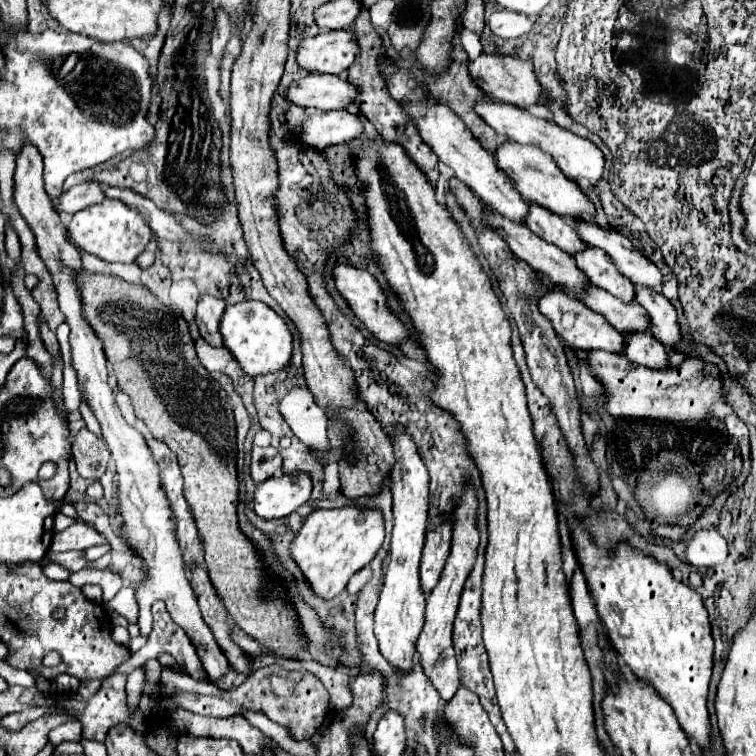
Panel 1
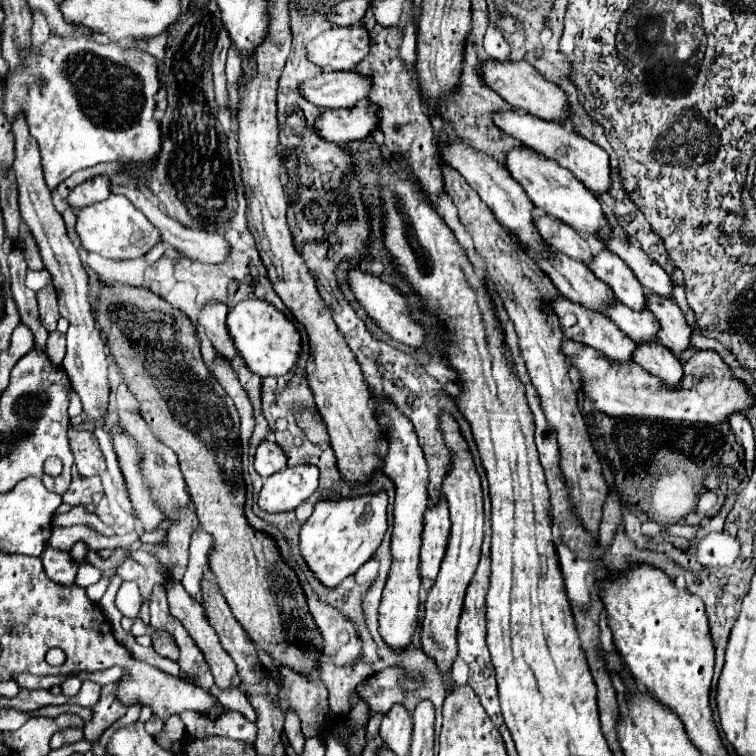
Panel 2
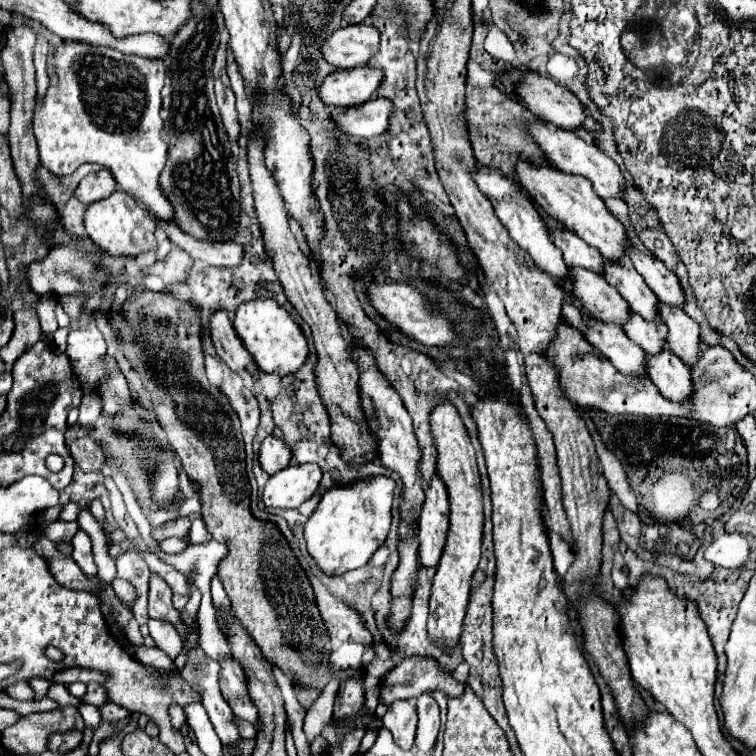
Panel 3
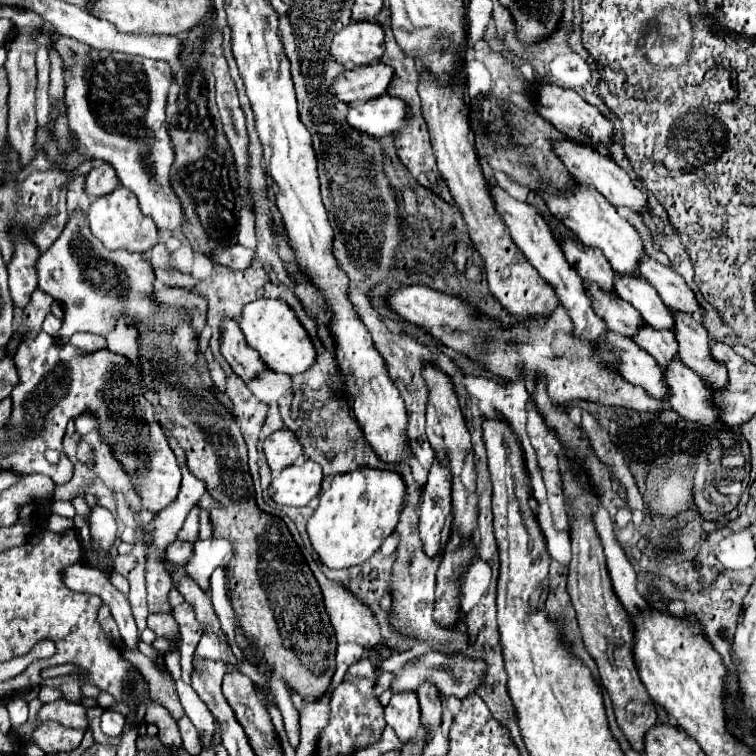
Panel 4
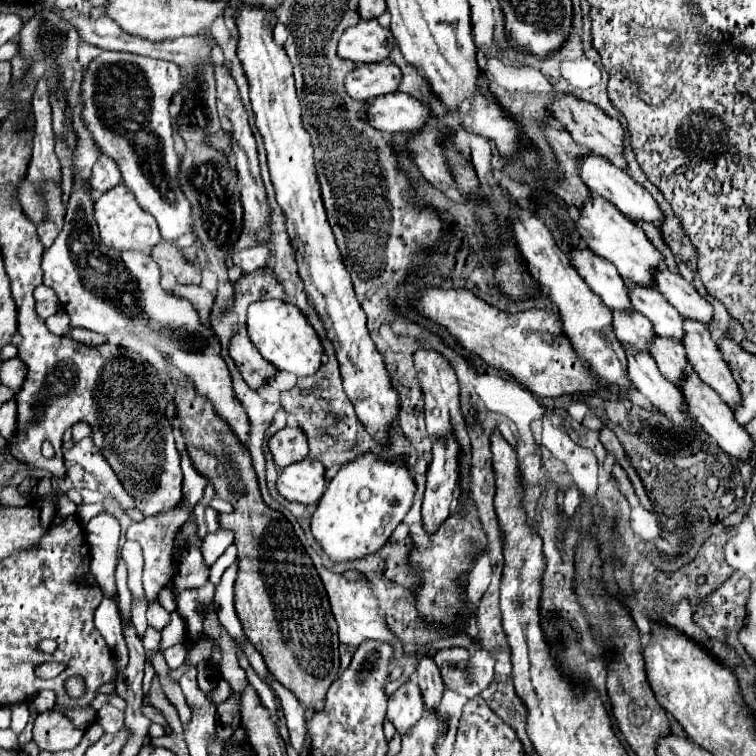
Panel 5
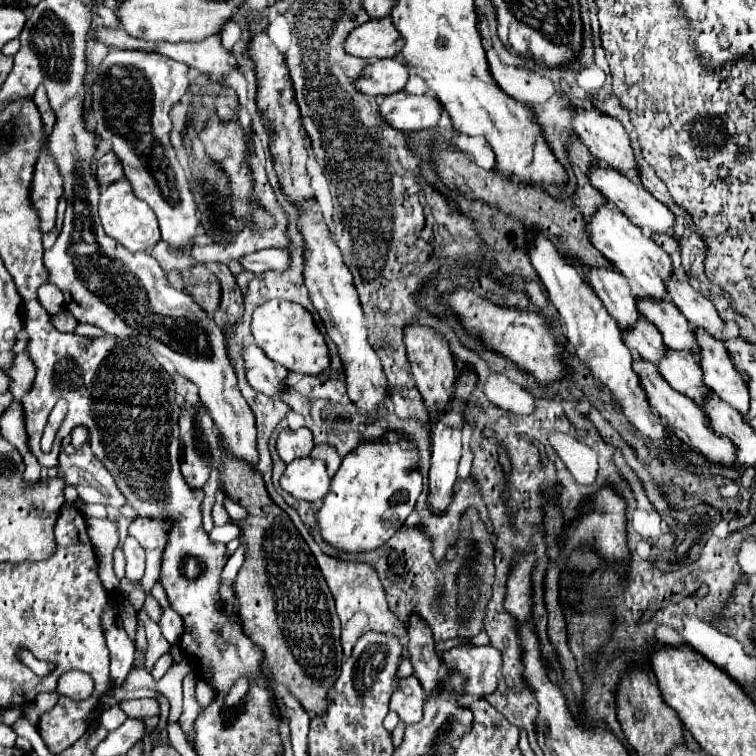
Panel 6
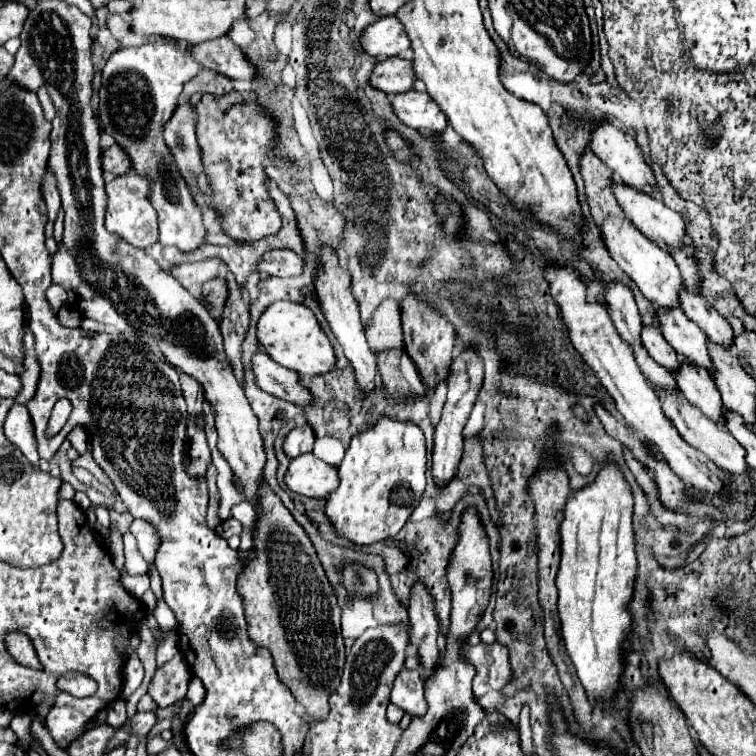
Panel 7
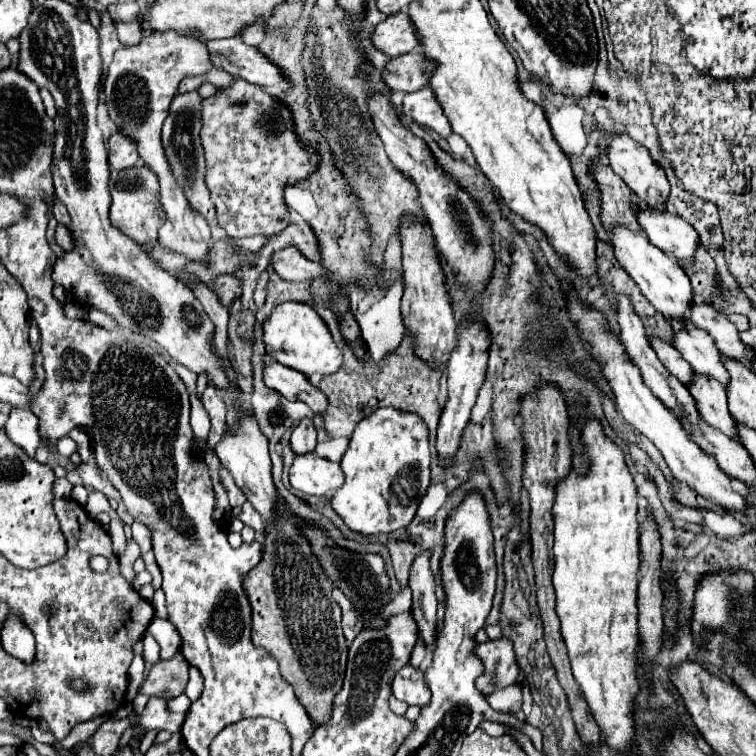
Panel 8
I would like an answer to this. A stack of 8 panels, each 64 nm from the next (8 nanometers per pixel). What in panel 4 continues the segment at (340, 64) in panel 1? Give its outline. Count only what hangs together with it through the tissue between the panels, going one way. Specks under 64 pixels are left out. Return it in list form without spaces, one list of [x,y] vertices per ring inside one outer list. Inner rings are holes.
[[[354,22],[332,40],[332,56],[340,64],[372,64],[384,54],[384,30],[378,22]]]

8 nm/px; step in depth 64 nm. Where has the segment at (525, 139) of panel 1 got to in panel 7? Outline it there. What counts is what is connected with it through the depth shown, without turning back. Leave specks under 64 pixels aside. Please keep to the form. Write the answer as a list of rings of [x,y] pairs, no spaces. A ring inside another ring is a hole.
[[[614,184],[616,198],[624,208],[630,222],[652,242],[670,248],[684,248],[688,240],[686,222],[674,210],[670,210],[664,202],[654,200],[648,194],[636,192],[626,184]]]

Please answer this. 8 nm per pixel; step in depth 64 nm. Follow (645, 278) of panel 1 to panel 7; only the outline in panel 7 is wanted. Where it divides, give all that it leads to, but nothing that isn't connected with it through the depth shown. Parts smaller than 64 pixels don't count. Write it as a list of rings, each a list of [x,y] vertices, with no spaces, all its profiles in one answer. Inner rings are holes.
[[[684,290],[682,310],[692,322],[696,322],[706,332],[706,336],[714,344],[724,346],[728,350],[734,348],[734,330],[732,330],[732,326],[728,324],[728,320],[724,316],[720,316],[710,306],[708,300],[704,300],[704,296],[698,296],[698,294],[692,294],[692,292]]]

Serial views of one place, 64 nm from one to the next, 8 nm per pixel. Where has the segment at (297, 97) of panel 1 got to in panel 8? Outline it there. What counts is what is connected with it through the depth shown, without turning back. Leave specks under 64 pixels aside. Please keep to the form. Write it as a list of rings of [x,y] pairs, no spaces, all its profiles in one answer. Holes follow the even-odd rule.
[[[402,54],[388,62],[384,82],[392,92],[416,92],[428,84],[434,70],[434,60],[428,60],[424,54]]]

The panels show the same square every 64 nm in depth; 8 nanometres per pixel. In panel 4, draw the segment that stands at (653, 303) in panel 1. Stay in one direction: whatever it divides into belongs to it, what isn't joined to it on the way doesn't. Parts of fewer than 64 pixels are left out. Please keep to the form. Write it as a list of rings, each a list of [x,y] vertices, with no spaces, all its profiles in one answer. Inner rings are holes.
[[[674,312],[674,316],[680,360],[688,368],[692,368],[704,382],[708,382],[714,390],[726,390],[728,370],[724,368],[724,364],[712,358],[710,338],[702,322],[694,316],[684,316],[682,312]]]

